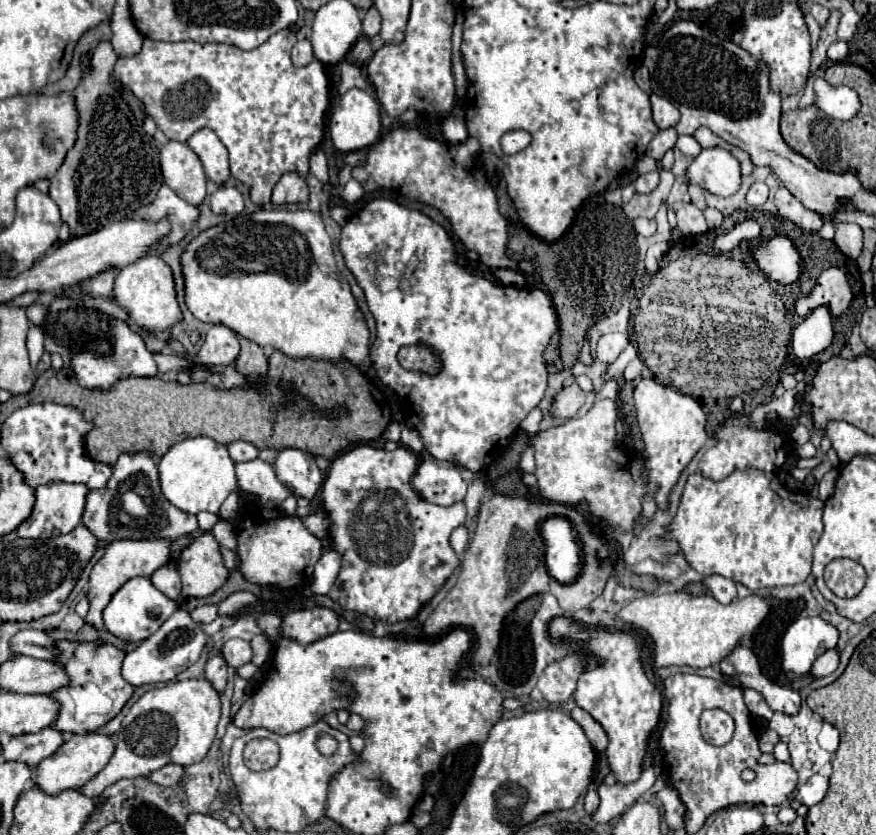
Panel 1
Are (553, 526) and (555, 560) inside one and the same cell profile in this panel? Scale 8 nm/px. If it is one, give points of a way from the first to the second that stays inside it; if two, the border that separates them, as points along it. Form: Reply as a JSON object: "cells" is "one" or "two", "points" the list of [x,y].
{"cells":"one","points":[[561,560]]}

